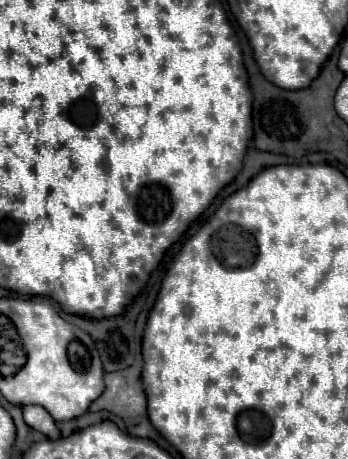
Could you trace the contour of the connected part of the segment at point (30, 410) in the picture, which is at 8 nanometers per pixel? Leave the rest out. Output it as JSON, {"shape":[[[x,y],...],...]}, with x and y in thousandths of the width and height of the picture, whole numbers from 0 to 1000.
{"shape":[[[75,882],[69,887],[69,917],[92,935],[126,943],[132,952],[172,956],[172,935],[167,935],[161,917],[149,917],[149,904],[126,887],[115,887],[115,882]]]}

